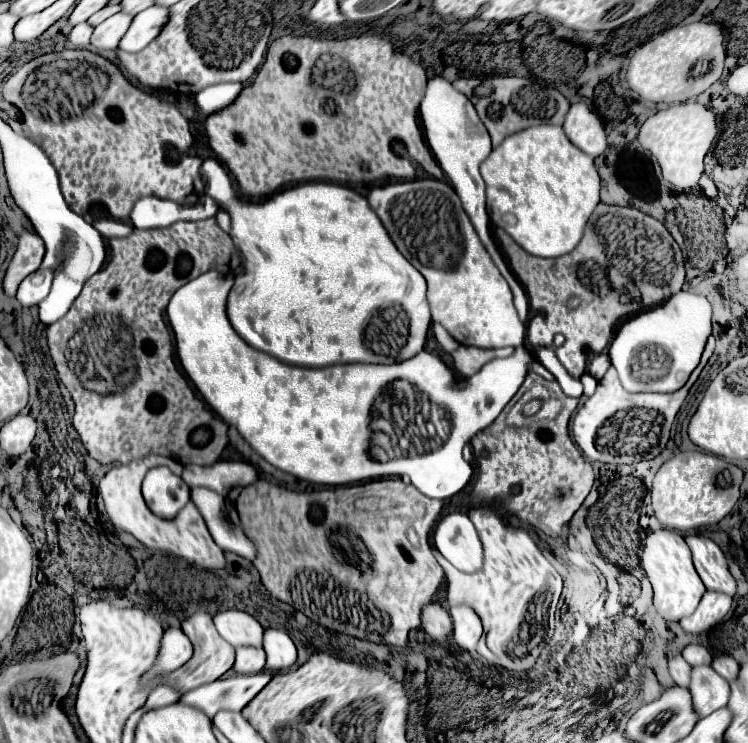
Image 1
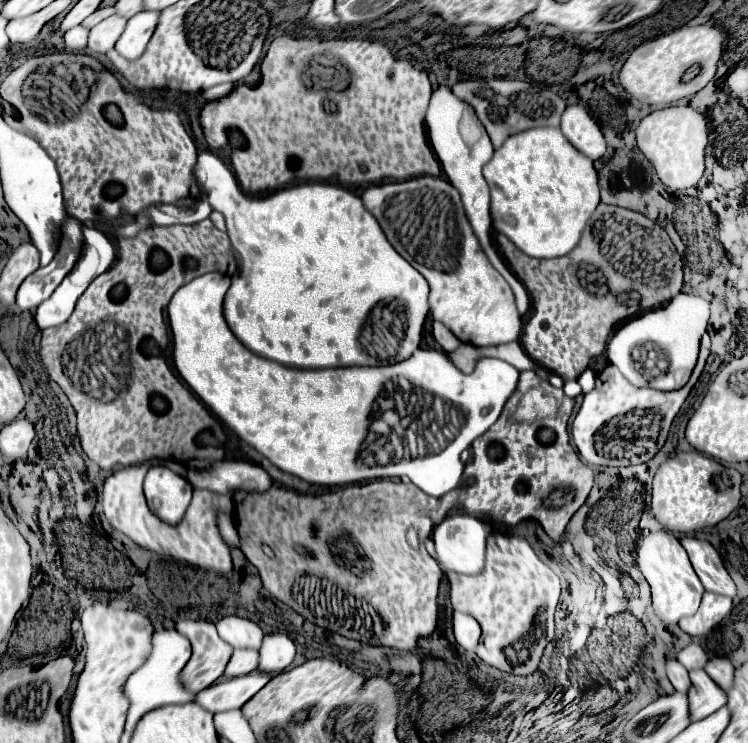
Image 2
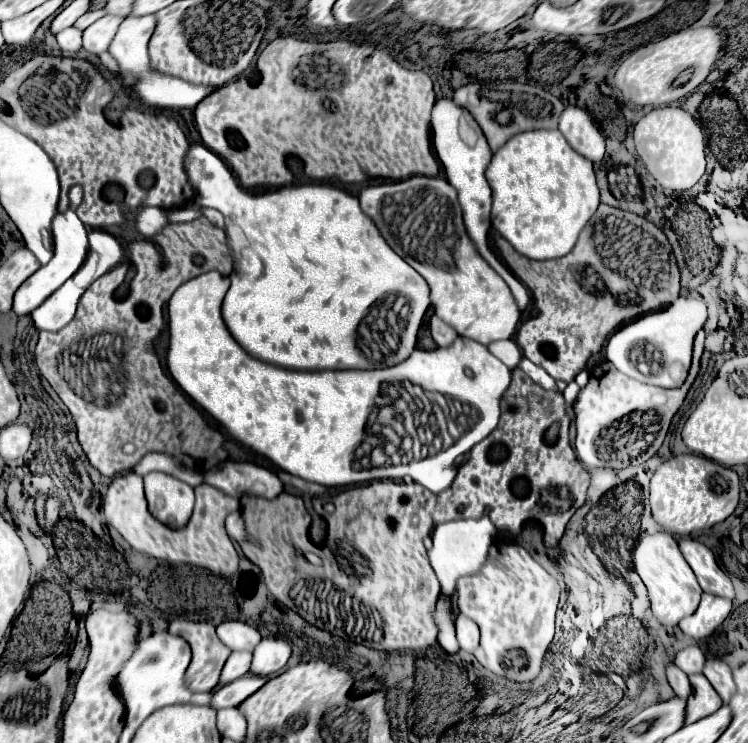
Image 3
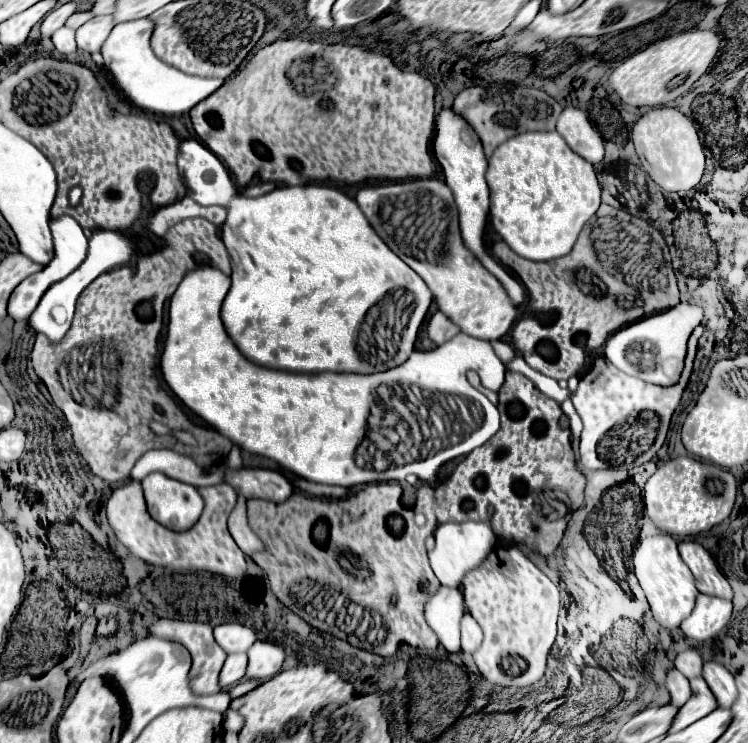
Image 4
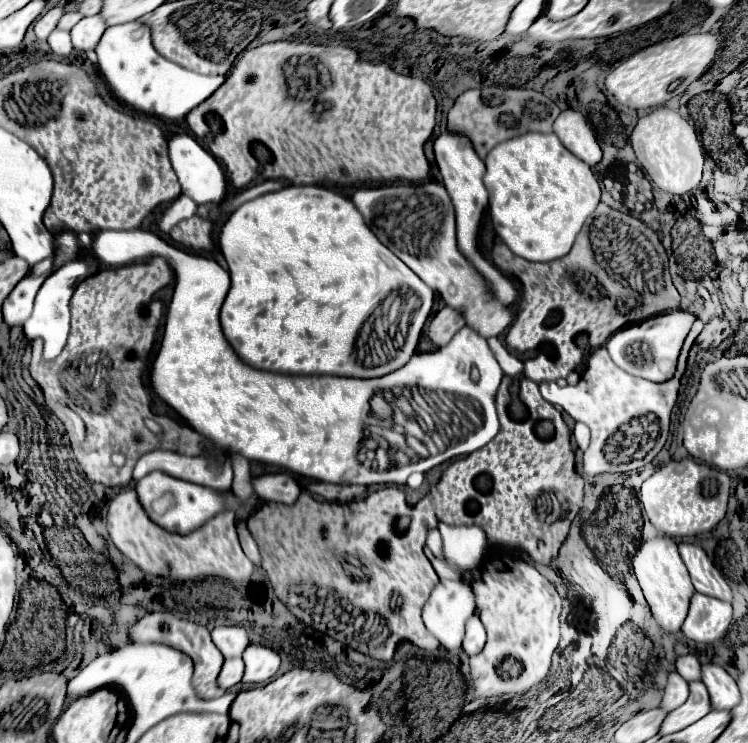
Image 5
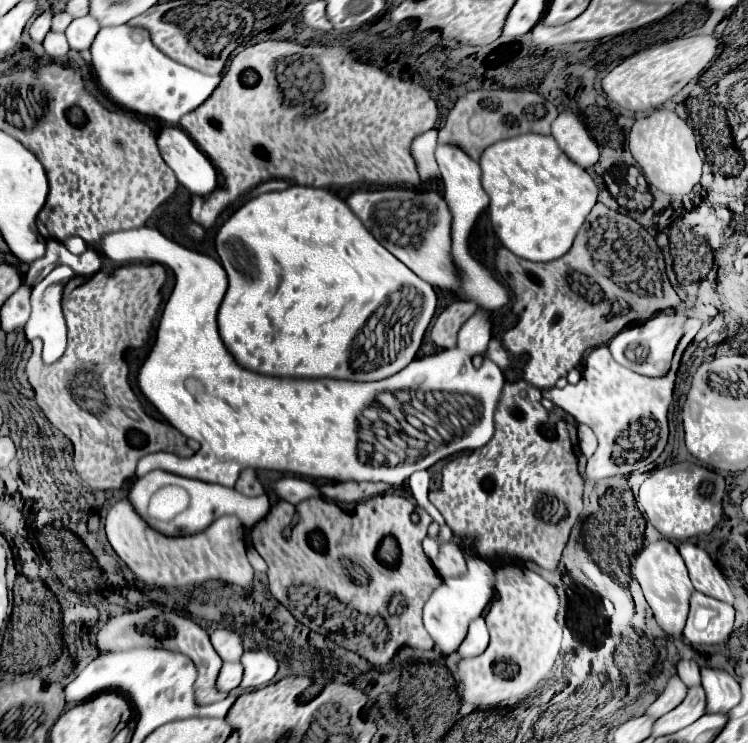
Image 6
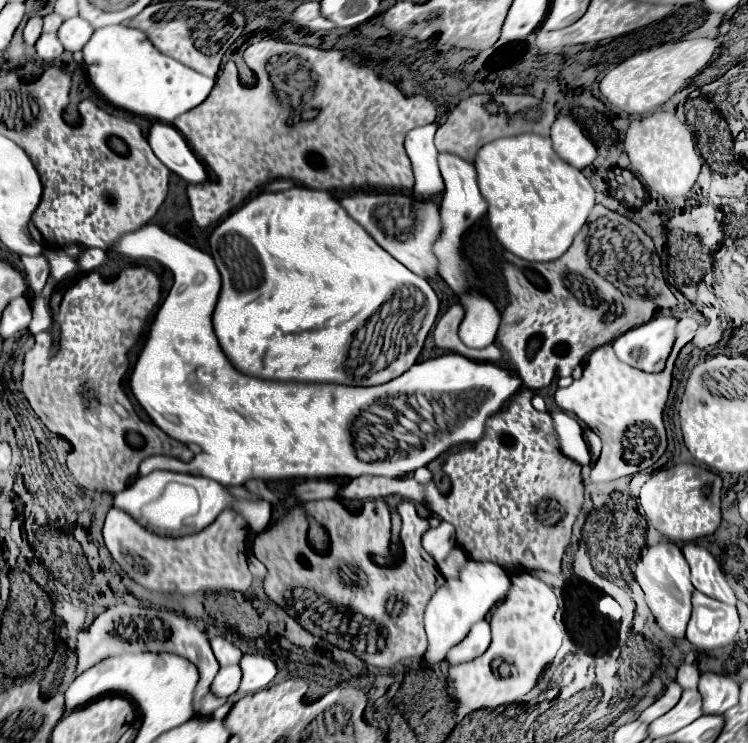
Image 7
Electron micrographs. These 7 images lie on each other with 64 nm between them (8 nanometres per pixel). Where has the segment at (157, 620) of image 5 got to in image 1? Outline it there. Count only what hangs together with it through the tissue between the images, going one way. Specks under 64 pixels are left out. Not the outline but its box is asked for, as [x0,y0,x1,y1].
[176,612,234,692]

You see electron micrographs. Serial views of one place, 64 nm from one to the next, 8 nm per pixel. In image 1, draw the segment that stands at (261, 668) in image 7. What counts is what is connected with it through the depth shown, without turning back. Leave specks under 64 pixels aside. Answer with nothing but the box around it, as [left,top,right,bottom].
[264,628,296,670]

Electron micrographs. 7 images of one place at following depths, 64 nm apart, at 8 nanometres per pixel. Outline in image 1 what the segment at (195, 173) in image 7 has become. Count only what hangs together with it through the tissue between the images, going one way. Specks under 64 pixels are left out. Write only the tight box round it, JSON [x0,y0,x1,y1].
[200,158,430,368]

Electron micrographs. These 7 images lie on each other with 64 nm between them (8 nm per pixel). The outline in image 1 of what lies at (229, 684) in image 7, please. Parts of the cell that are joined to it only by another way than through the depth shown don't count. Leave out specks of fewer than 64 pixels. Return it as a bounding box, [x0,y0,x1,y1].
[234,648,266,674]

